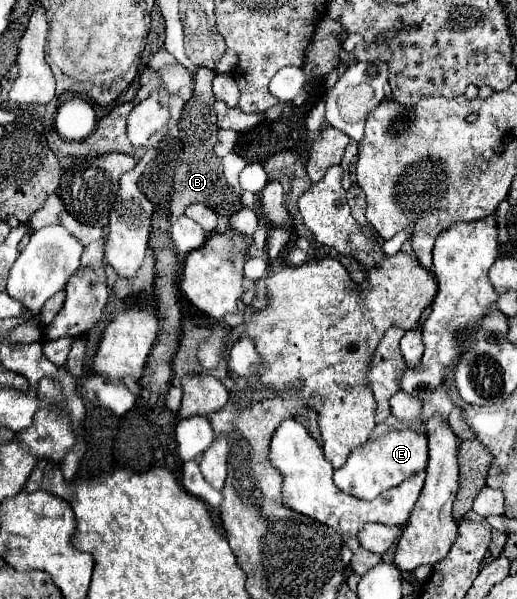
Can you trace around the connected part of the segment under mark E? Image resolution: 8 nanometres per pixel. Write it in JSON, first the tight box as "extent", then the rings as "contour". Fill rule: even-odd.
{"extent":[333,429,427,501],"contour":[[[411,429],[389,431],[377,439],[367,441],[361,447],[353,449],[349,453],[345,465],[341,469],[335,469],[333,481],[341,491],[369,501],[369,499],[377,497],[381,491],[399,485],[405,477],[425,469],[425,461],[427,461],[427,441],[425,441],[423,433],[417,433]]]}

